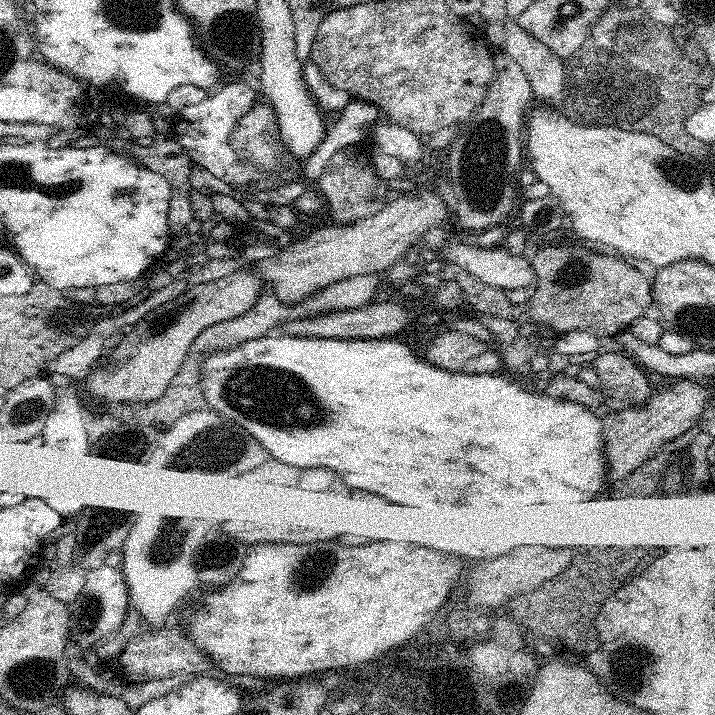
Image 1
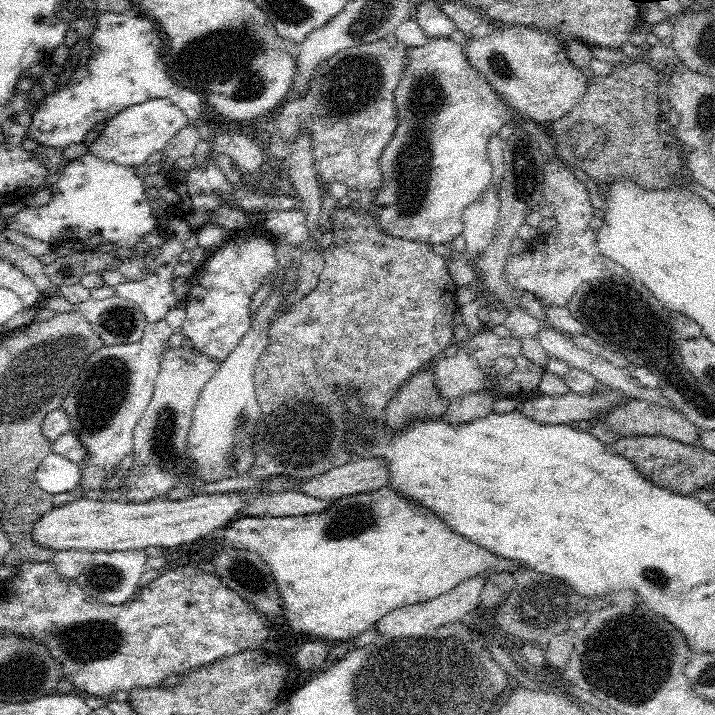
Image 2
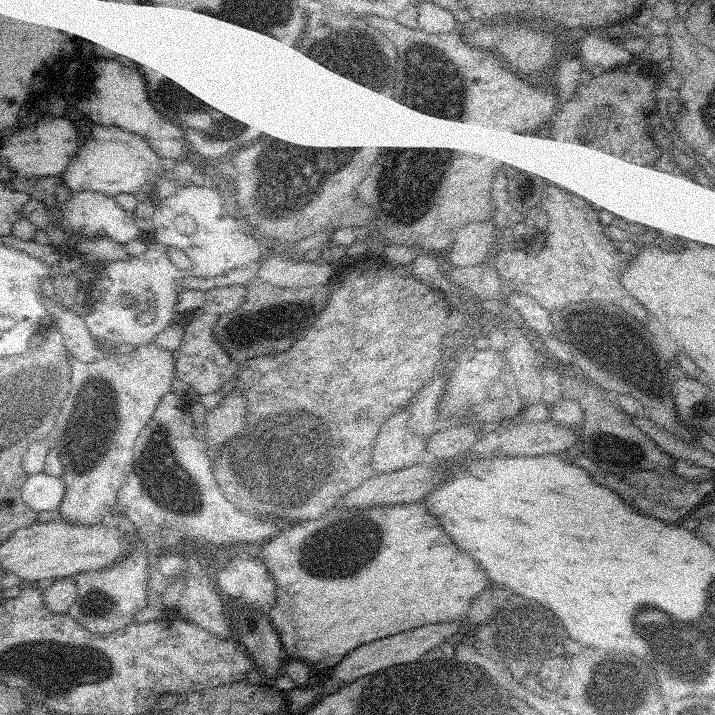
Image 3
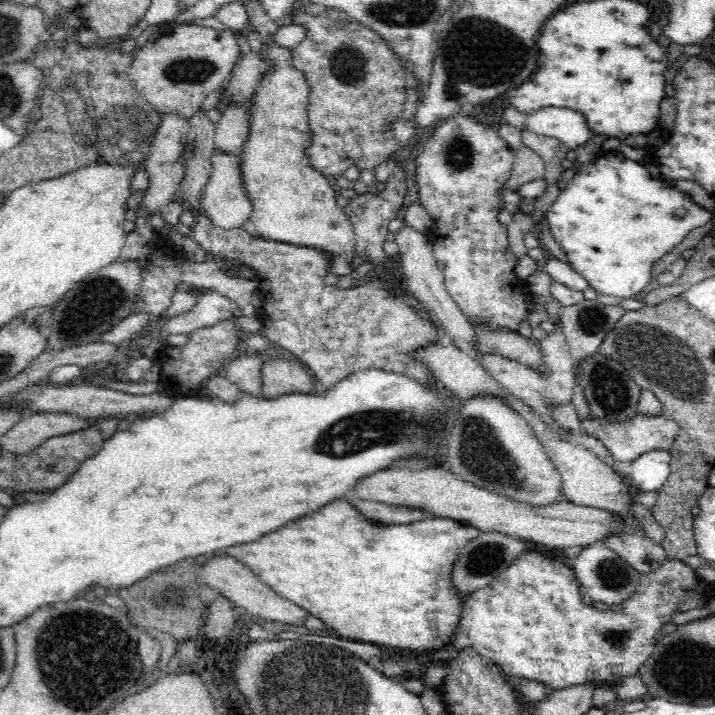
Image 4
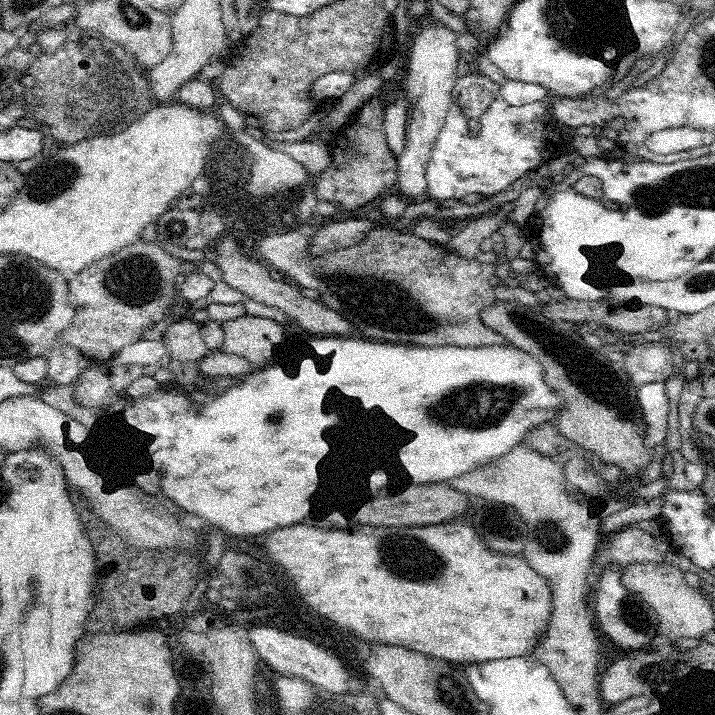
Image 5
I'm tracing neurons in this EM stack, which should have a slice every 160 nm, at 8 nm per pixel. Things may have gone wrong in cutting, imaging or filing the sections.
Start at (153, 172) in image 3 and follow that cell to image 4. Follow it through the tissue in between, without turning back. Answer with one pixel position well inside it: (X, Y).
(569, 127)

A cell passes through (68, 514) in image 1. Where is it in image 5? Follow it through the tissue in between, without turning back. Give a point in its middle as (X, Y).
(651, 398)

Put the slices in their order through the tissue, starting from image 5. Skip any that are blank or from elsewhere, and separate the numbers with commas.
5, 1, 4, 2, 3

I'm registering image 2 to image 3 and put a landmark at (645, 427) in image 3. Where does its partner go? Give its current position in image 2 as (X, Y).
(654, 398)

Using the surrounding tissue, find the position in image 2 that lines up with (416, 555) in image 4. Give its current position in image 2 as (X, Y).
(298, 555)

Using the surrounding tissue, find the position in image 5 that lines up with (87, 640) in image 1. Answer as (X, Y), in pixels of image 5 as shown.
(626, 617)

